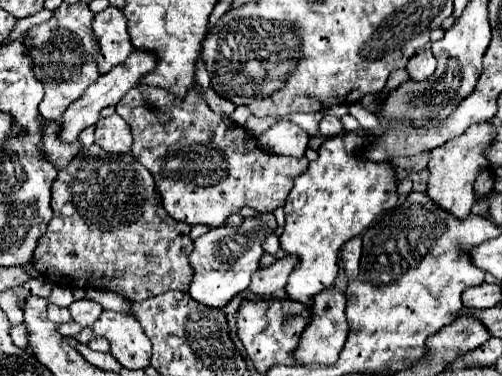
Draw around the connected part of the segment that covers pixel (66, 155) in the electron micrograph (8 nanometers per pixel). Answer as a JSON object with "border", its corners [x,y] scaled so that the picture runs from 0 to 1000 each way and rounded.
{"border":[[[80,314],[80,324],[88,335],[88,404],[92,404],[96,426],[112,447],[135,441],[135,426],[143,426],[151,415],[151,404],[159,399],[159,383],[147,378],[147,388],[124,388],[120,367],[112,367],[112,346],[120,346],[120,319],[88,324],[88,314]]]}

